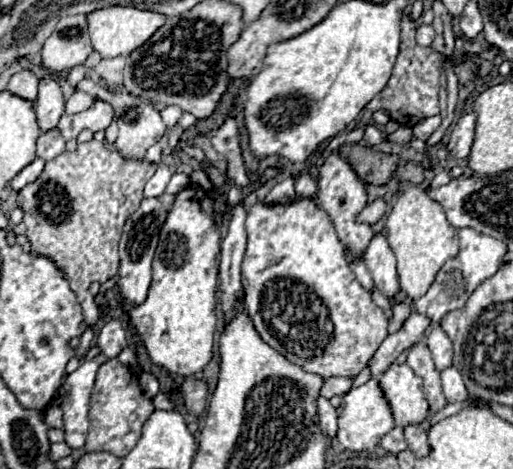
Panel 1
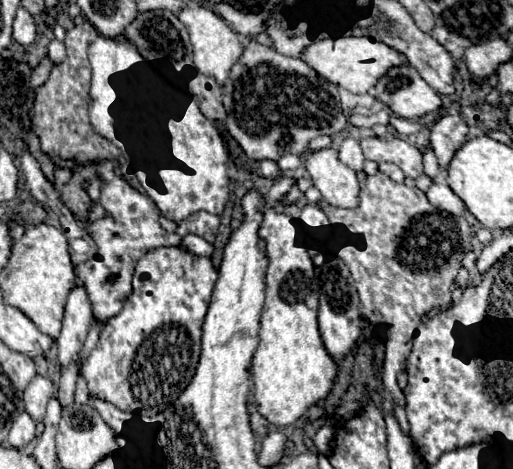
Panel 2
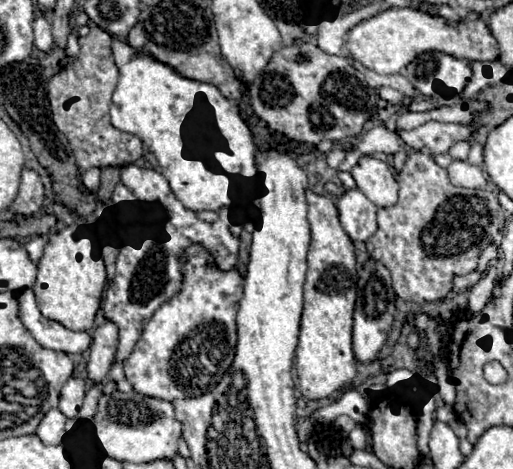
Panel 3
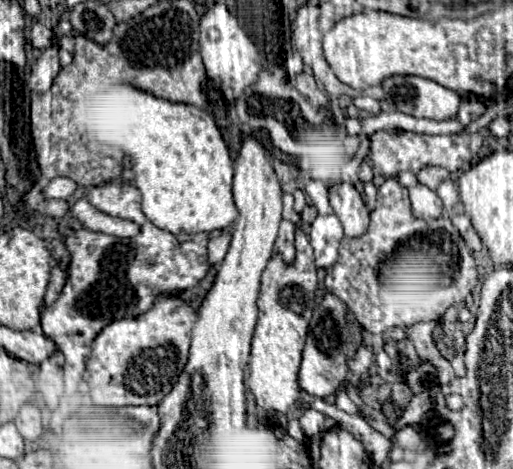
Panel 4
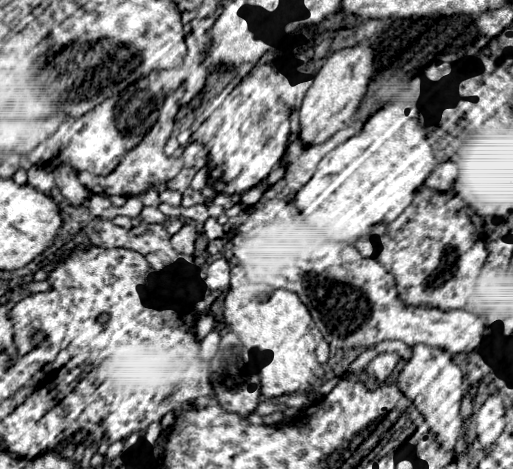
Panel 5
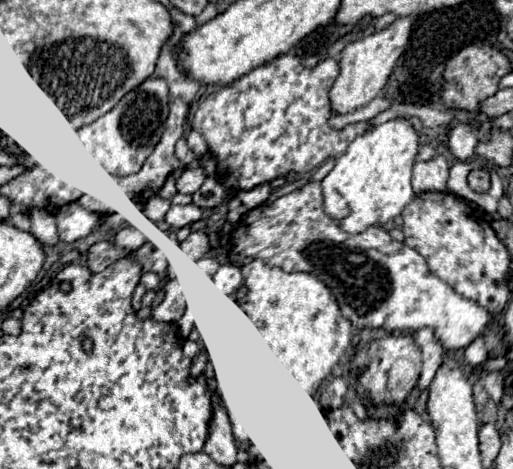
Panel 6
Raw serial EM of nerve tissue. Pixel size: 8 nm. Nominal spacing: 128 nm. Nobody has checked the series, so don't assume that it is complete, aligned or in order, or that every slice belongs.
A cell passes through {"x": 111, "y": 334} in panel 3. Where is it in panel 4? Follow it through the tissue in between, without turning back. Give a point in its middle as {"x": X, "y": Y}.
{"x": 51, "y": 384}

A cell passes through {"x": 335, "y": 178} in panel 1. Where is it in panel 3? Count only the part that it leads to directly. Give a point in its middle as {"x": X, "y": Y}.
{"x": 148, "y": 276}

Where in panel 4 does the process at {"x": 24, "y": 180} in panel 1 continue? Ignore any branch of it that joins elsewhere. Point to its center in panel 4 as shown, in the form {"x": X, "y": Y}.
{"x": 425, "y": 204}

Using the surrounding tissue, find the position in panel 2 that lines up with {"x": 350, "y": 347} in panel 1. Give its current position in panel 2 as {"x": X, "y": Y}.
{"x": 119, "y": 388}

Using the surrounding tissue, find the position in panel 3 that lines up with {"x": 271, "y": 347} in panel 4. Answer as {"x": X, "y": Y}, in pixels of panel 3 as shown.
{"x": 316, "y": 334}

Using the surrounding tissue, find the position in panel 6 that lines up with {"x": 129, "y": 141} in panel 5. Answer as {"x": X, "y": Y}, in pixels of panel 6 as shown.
{"x": 147, "y": 140}

